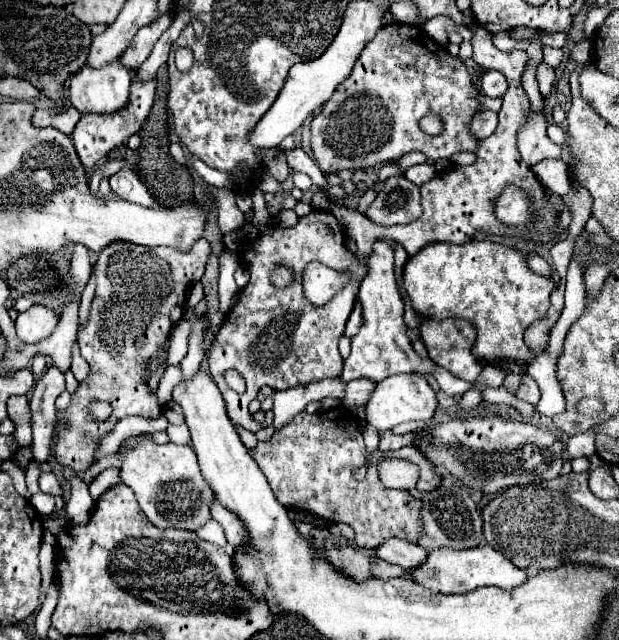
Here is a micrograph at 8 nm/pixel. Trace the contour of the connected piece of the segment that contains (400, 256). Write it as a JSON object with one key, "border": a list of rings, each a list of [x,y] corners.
{"border":[[[397,245],[395,249],[395,275],[397,275],[397,283],[401,283],[401,273],[403,273],[403,265],[407,263],[407,253],[403,251],[403,247]]]}

